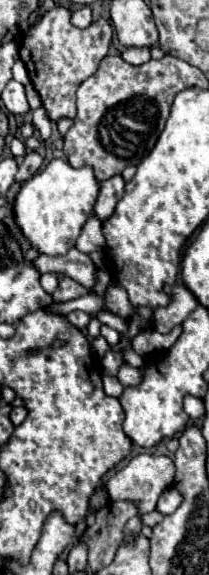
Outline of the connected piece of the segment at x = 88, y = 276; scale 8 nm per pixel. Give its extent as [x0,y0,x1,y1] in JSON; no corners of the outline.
[34,248,96,290]

